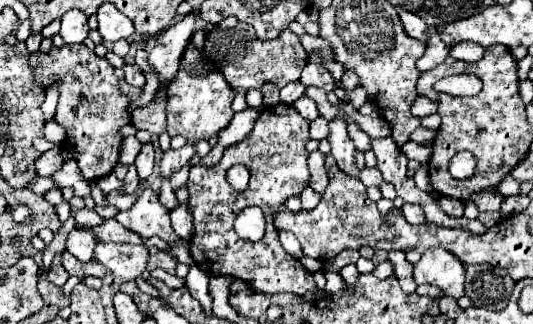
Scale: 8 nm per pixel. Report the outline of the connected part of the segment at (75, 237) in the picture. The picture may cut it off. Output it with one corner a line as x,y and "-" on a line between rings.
73,229
67,239
67,251
75,255
79,261
87,263
95,257
95,245
97,245
97,235
93,231
79,231

